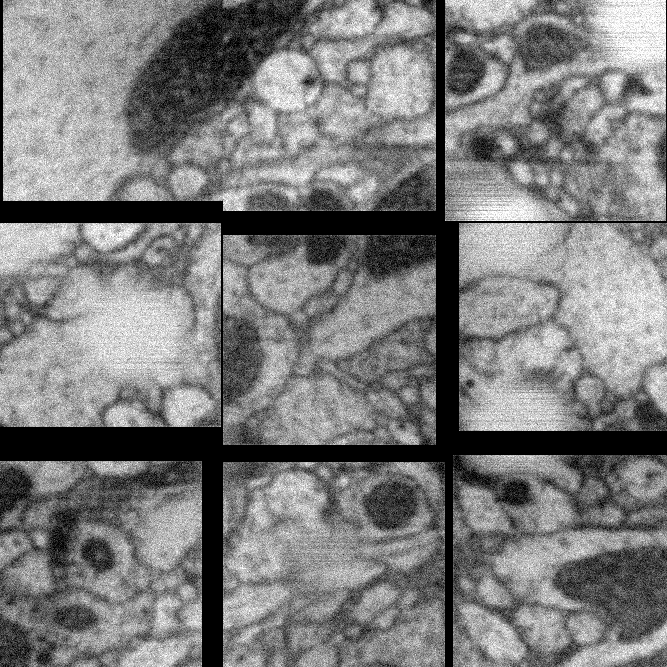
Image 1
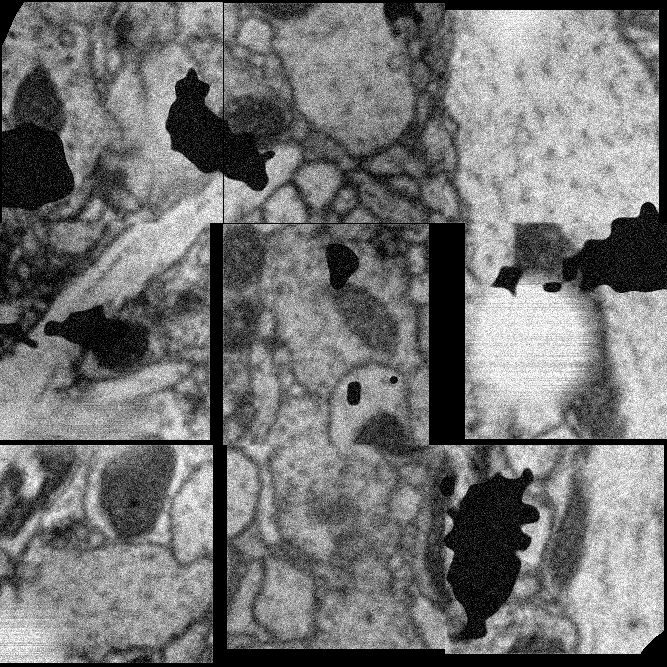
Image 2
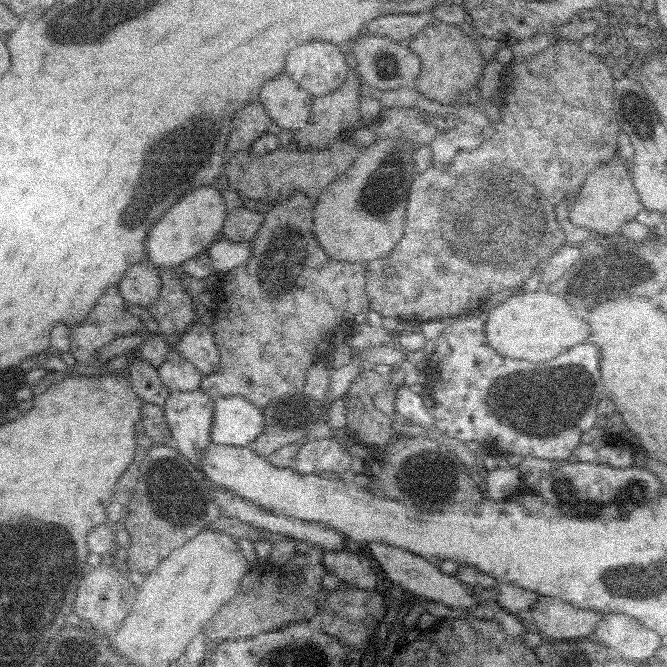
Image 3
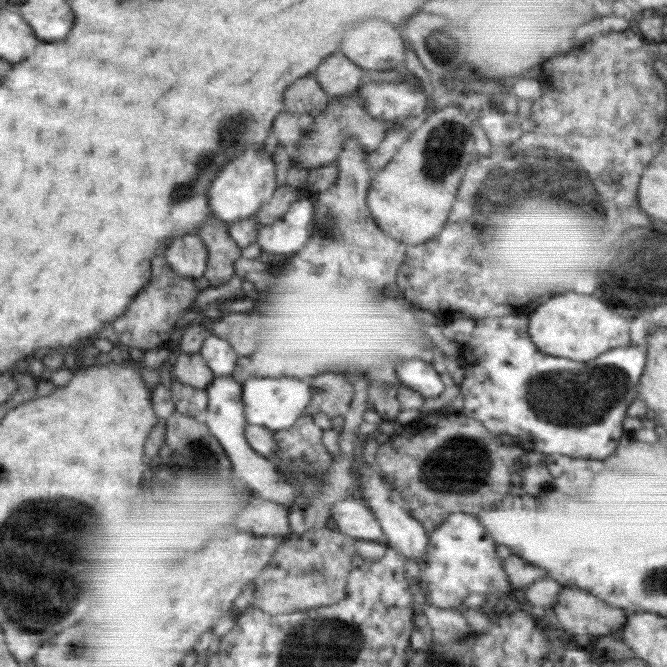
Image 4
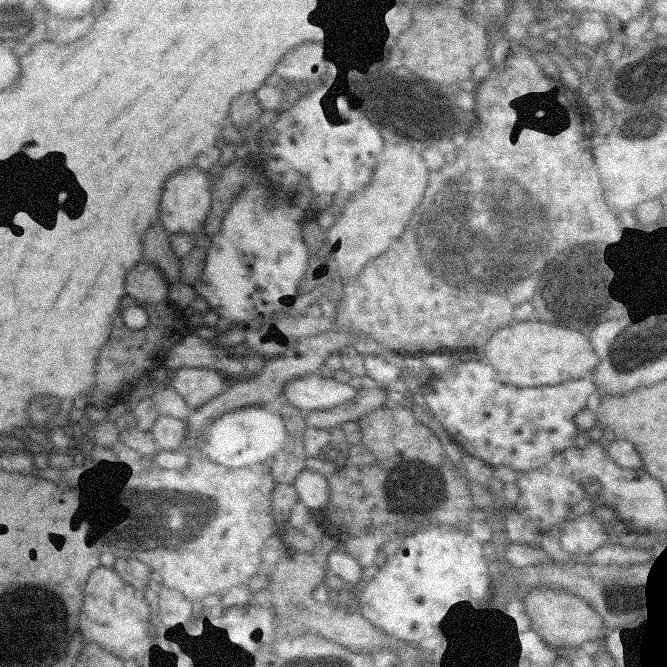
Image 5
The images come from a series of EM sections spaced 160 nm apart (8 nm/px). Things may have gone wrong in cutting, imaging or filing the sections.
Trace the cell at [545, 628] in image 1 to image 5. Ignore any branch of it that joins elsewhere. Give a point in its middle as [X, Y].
[566, 621]

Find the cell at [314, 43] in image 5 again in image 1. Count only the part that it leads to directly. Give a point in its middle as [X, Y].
[288, 81]

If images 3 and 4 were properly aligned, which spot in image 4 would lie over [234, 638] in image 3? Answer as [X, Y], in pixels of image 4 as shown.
[255, 622]

